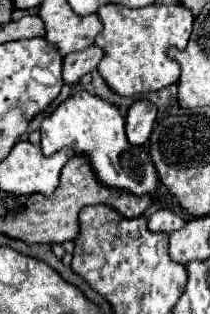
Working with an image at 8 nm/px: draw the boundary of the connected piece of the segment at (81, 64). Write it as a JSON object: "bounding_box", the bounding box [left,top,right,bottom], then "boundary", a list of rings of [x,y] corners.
{"bounding_box":[62,46,104,84],"boundary":[[[88,46],[84,50],[78,50],[78,52],[64,56],[64,66],[62,66],[64,82],[66,84],[78,84],[78,80],[84,74],[90,74],[92,70],[96,70],[102,56],[104,56],[104,52],[98,46]]]}

